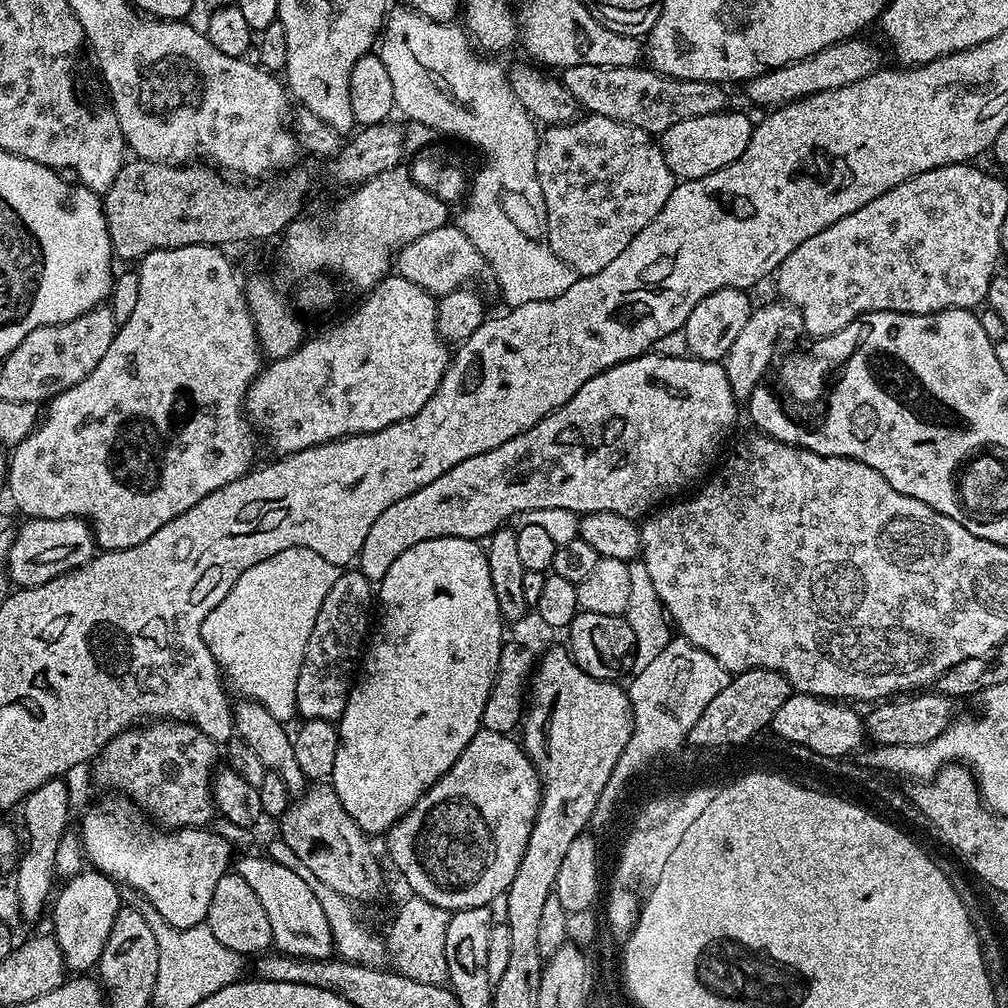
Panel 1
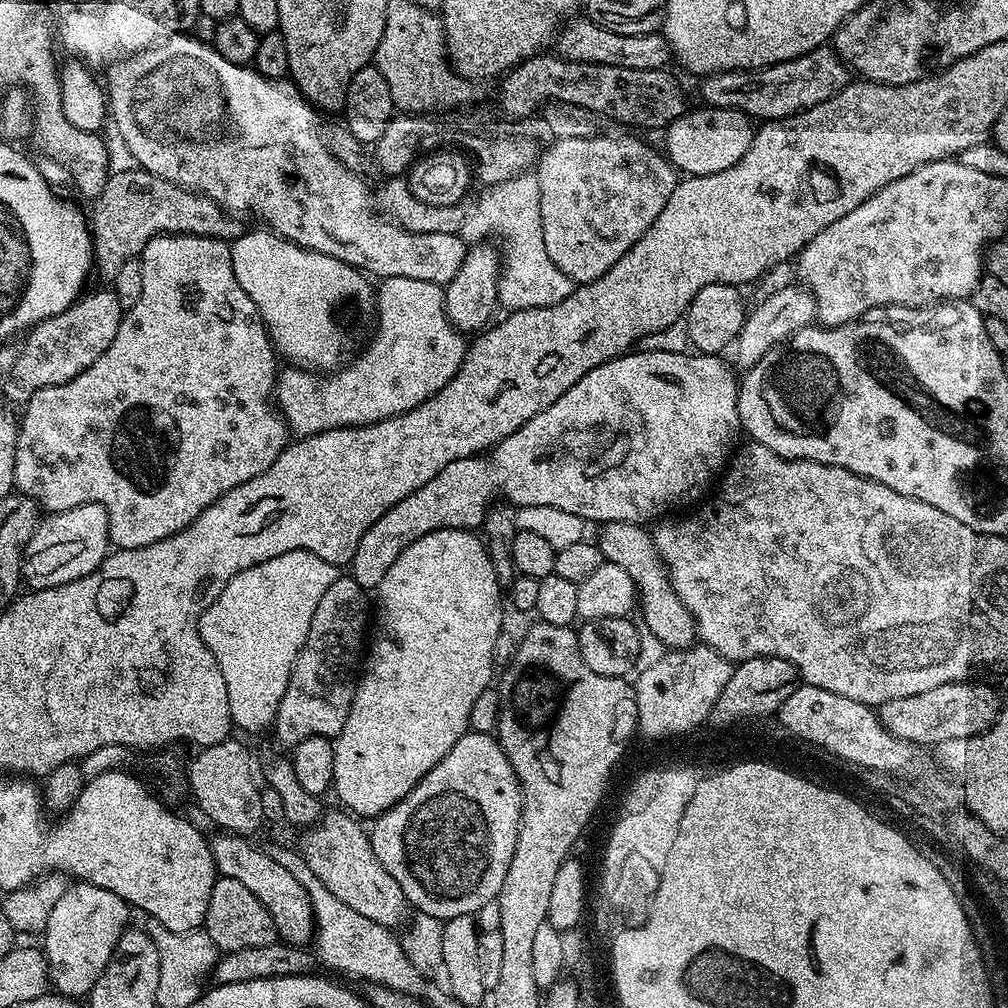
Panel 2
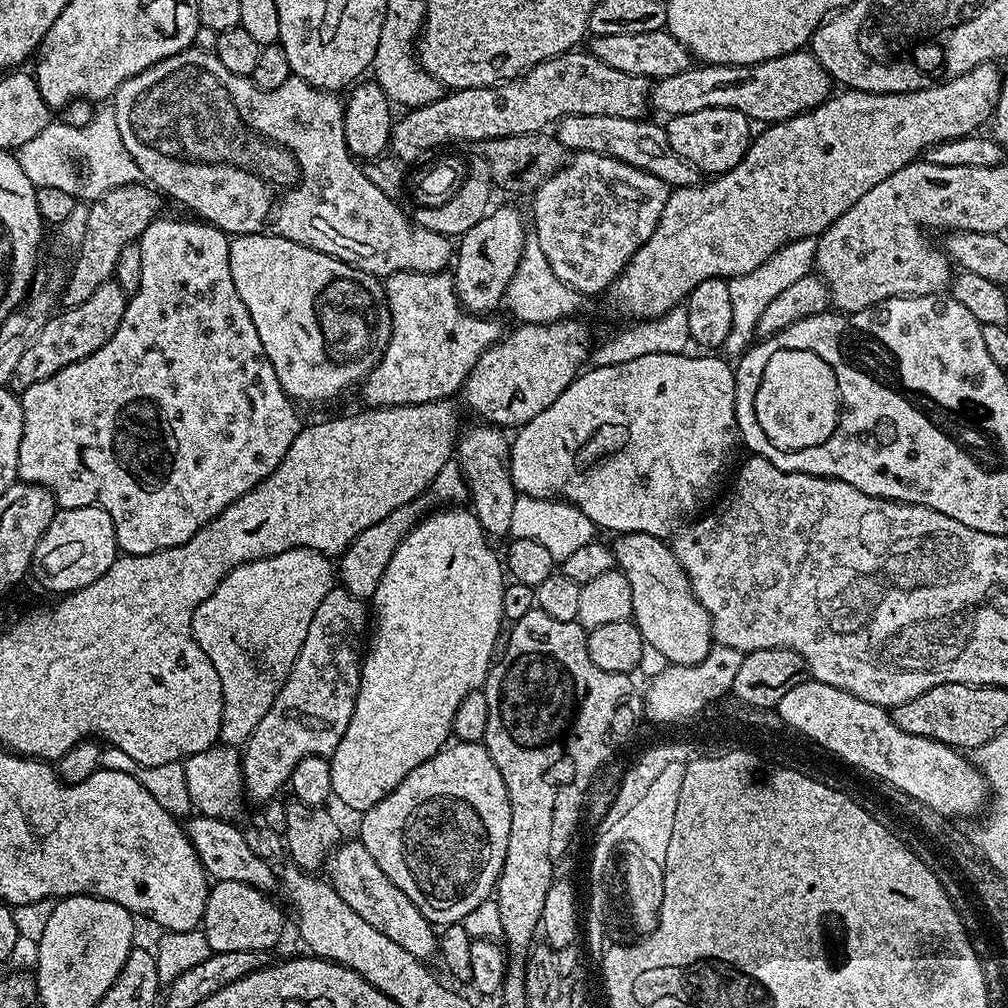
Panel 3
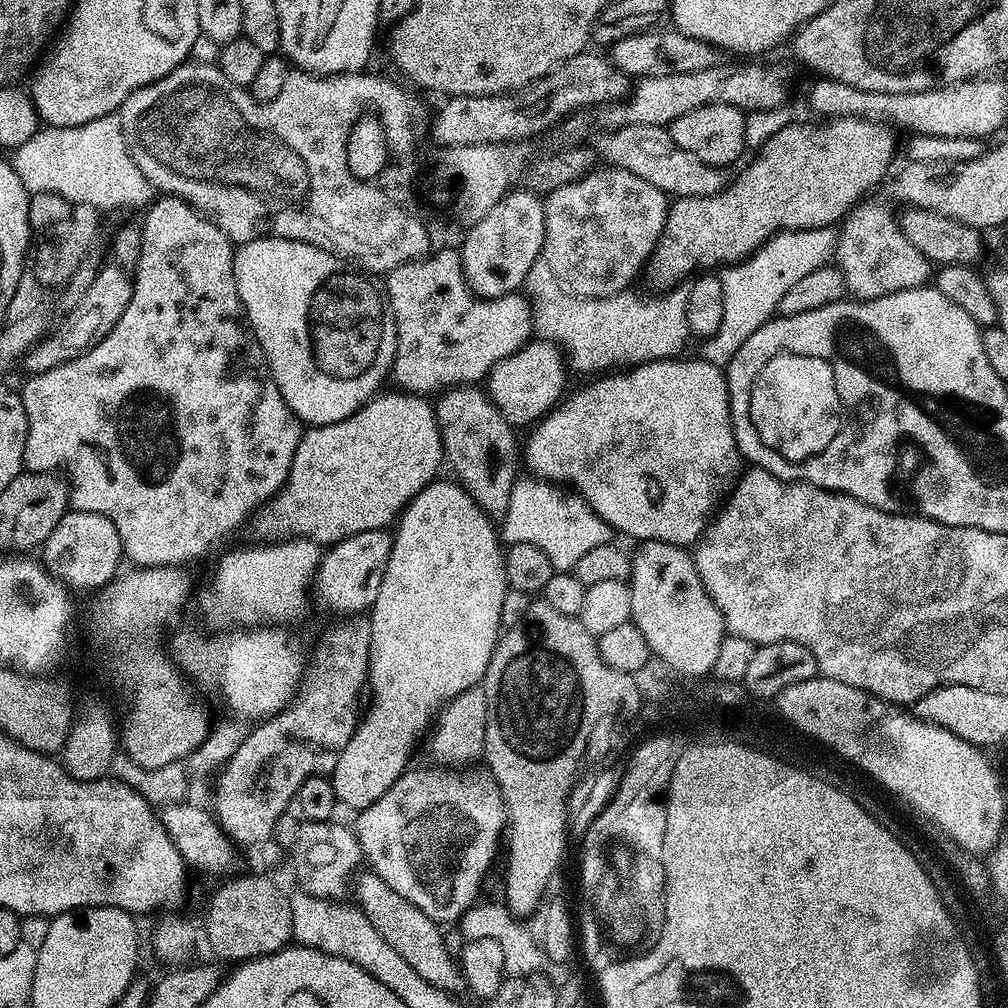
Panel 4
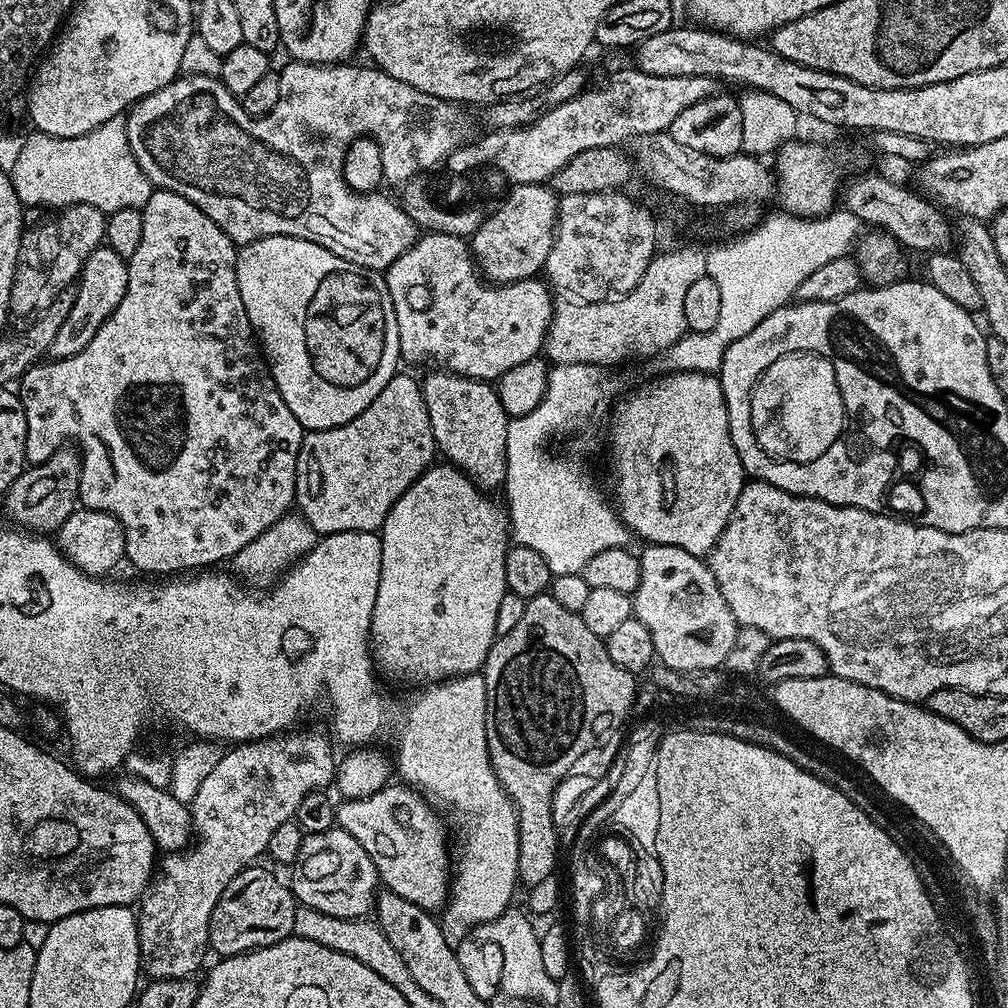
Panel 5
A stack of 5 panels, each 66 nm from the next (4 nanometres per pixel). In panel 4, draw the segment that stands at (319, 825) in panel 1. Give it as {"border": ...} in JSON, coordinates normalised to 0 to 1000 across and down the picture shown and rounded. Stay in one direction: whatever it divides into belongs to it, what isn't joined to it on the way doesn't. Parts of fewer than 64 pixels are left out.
{"border":[[[362,863],[358,869],[356,866],[352,870],[351,889],[352,885],[352,896],[361,904],[363,911],[371,915],[371,923],[375,923],[375,927],[379,927],[379,931],[383,931],[383,935],[387,935],[387,938],[391,938],[391,942],[395,942],[395,946],[399,946],[399,950],[403,950],[403,954],[407,954],[407,958],[411,958],[411,962],[419,966],[423,974],[427,974],[427,978],[435,978],[435,982],[445,986],[455,985],[460,980],[460,967],[445,943],[438,918],[419,907],[415,899],[395,887],[395,883],[389,883],[368,863]]]}

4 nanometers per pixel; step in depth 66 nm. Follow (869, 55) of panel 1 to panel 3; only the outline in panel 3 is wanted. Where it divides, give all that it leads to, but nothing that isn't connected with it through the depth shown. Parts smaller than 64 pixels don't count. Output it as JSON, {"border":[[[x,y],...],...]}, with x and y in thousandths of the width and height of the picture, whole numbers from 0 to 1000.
{"border":[[[795,50],[776,54],[772,58],[764,58],[760,62],[751,63],[699,63],[683,67],[680,71],[674,71],[663,75],[659,79],[652,79],[647,83],[645,103],[648,108],[660,111],[660,116],[666,117],[673,113],[688,113],[688,109],[700,109],[701,107],[723,107],[732,109],[742,115],[743,120],[758,119],[757,121],[769,121],[783,119],[792,113],[811,107],[826,94],[827,80],[821,74],[820,69],[808,58],[804,50]]]}

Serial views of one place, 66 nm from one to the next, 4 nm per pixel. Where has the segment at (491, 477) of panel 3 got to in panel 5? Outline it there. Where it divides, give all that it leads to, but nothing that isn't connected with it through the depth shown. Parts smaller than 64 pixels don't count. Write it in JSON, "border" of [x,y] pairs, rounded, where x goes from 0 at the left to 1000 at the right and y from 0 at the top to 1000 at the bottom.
{"border":[[[443,367],[429,368],[433,369],[420,374],[419,396],[436,451],[461,468],[472,483],[495,485],[502,474],[502,429],[506,416],[495,388],[483,377],[471,377]]]}

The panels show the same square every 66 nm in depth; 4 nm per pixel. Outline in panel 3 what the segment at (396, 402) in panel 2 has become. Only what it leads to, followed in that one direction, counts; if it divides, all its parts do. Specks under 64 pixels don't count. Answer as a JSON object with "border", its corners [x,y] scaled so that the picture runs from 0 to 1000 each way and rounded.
{"border":[[[443,269],[427,272],[392,270],[380,279],[380,283],[389,313],[389,330],[375,363],[371,363],[360,382],[362,402],[365,405],[394,405],[438,397],[447,394],[447,389],[455,390],[466,367],[470,367],[474,355],[478,355],[481,347],[497,336],[495,319],[488,317],[492,315],[470,313],[461,310],[456,297],[452,295],[452,279]]]}

